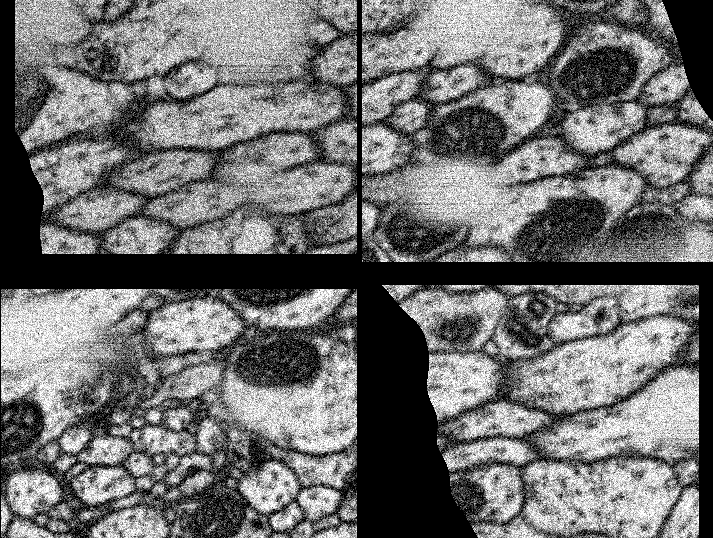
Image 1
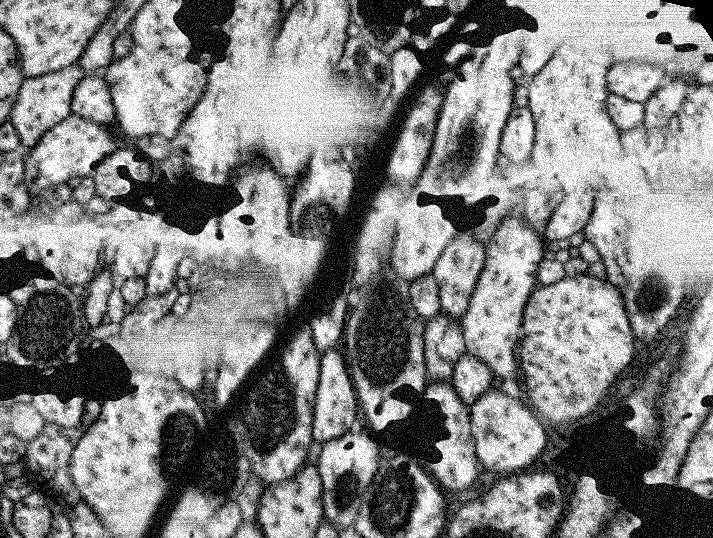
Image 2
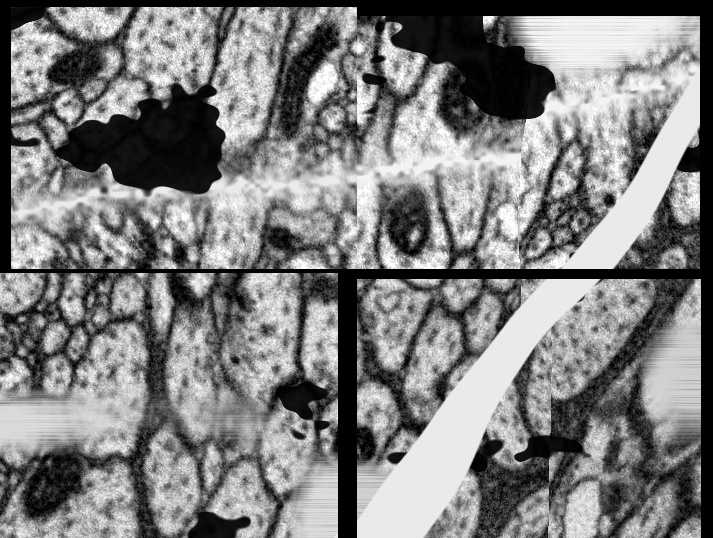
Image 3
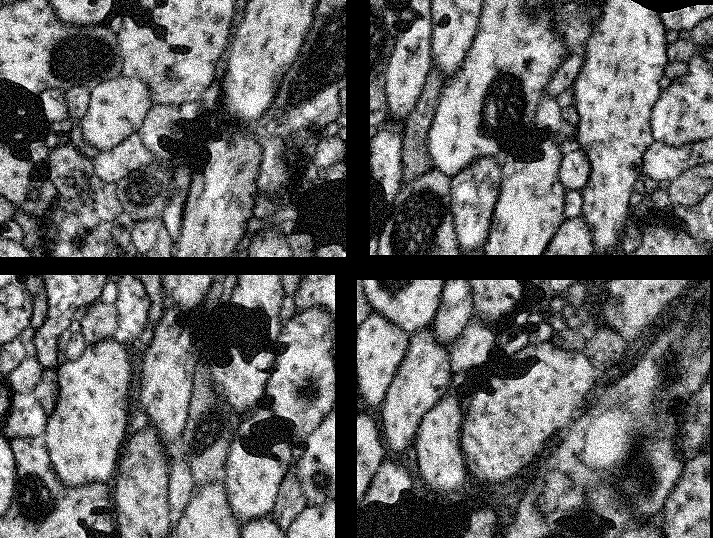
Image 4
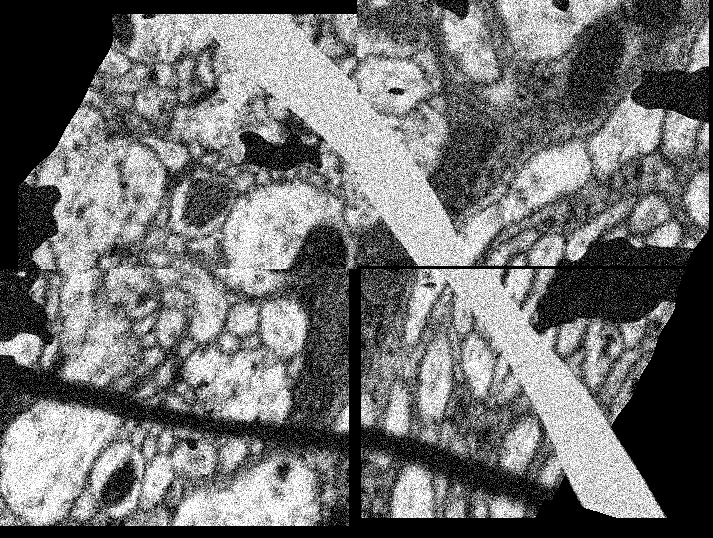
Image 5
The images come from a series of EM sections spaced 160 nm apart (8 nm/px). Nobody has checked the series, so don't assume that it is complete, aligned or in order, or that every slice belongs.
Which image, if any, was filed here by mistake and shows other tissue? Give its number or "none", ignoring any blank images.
5

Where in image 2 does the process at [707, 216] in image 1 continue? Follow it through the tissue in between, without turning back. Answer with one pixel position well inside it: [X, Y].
[222, 526]

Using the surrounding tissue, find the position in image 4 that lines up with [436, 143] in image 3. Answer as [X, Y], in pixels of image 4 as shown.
[466, 158]

